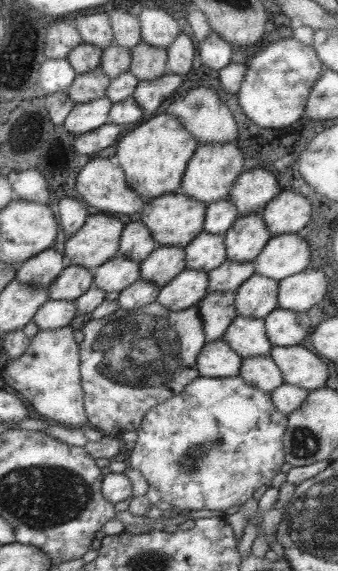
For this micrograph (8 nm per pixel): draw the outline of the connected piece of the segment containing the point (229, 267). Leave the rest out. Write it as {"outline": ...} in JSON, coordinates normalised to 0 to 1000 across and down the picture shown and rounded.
{"outline":[[[669,452],[639,471],[615,476],[615,510],[692,510],[754,480],[754,455],[707,459]]]}

